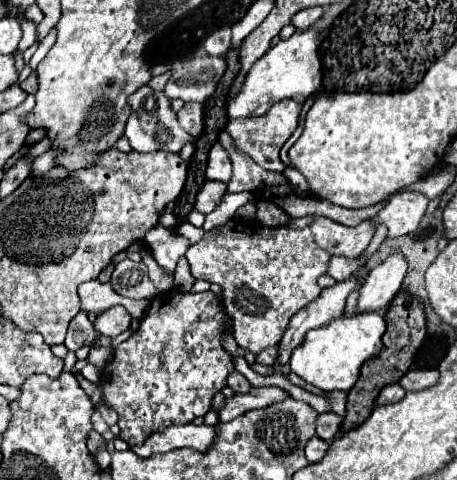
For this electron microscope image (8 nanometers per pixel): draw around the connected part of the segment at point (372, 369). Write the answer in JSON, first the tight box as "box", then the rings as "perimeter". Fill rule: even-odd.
{"box":[341,289,427,433],"perimeter":[[[401,289],[393,297],[391,305],[387,307],[385,319],[387,319],[387,331],[383,335],[383,353],[379,353],[379,357],[371,357],[371,361],[367,361],[367,365],[363,365],[359,381],[349,391],[349,395],[347,395],[347,415],[345,415],[343,427],[341,427],[343,433],[359,427],[371,415],[373,401],[379,395],[381,387],[385,387],[387,383],[399,381],[407,373],[407,369],[411,369],[415,353],[417,353],[417,349],[421,347],[421,341],[427,335],[427,321],[425,321],[425,313],[423,313],[423,303],[405,289]]]}

